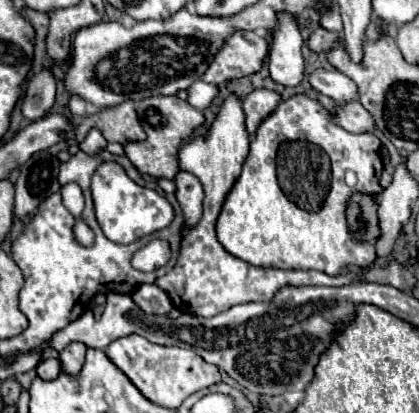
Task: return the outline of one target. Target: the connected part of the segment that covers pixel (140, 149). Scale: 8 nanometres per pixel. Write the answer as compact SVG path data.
M153 96L135 104L137 116L141 120L143 130L147 132L145 142L129 142L125 144L125 154L133 162L133 166L141 174L149 174L155 178L169 178L173 180L179 172L179 148L185 138L189 138L195 128L199 128L205 118L203 112L193 108L189 102L177 96Z

